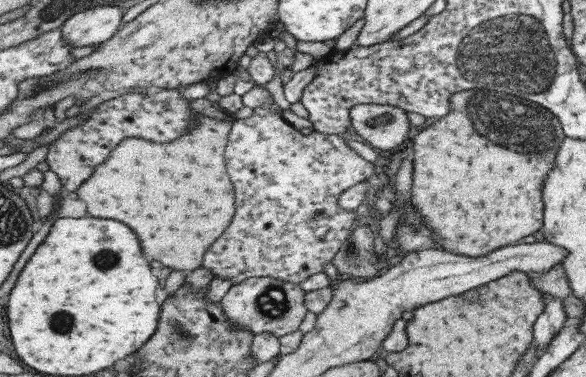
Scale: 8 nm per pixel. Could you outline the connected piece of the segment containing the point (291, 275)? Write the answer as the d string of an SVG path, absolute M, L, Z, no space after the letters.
M255 108L250 117L235 120L230 141L231 145L229 145L229 151L227 151L227 163L229 163L231 177L233 177L235 187L237 187L239 213L237 213L231 229L227 229L227 233L221 237L221 241L217 241L215 247L211 249L211 253L207 255L205 268L211 269L215 277L232 279L233 286L242 284L252 277L274 277L284 279L285 281L303 283L303 281L309 279L311 275L321 273L321 271L324 272L325 265L327 265L327 263L333 263L338 253L342 251L343 246L347 243L347 240L350 239L358 228L357 221L361 221L361 215L357 214L355 209L342 207L342 205L340 205L340 199L348 189L354 188L360 183L367 182L370 177L375 176L375 164L367 161L367 159L359 155L355 149L351 149L349 143L347 143L347 139L344 139L342 135L316 131L313 131L313 133L309 135L303 135L301 130L293 127L291 123L287 123L281 114L275 113L275 111L271 109Z

